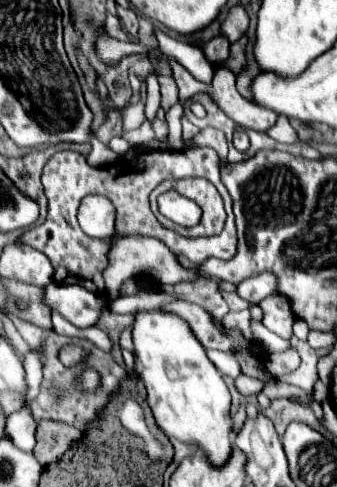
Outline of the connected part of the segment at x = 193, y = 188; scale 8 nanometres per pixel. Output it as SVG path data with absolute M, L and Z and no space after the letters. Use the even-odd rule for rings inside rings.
M200 178L163 181L156 187L156 190L152 192L150 204L152 204L152 212L154 212L154 215L163 226L174 230L174 232L178 232L178 234L182 234L182 236L188 236L188 238L216 236L216 234L220 234L220 230L224 228L226 212L224 212L222 198L220 198L216 186L212 186L210 182L204 182L204 180L200 180ZM172 189L178 190L182 196L194 200L194 202L202 208L202 218L200 218L200 222L198 222L196 226L189 228L178 226L178 224L174 224L159 212L156 198Z

